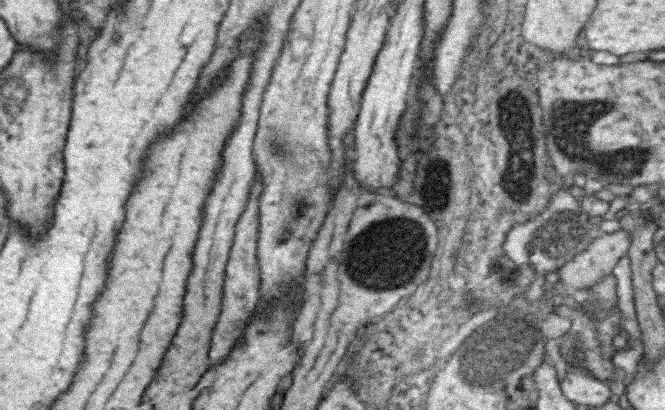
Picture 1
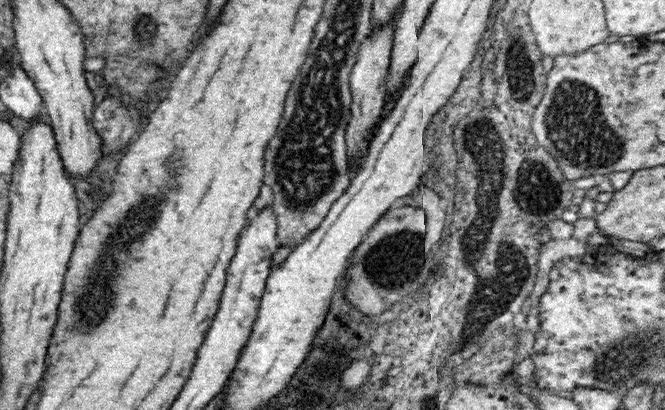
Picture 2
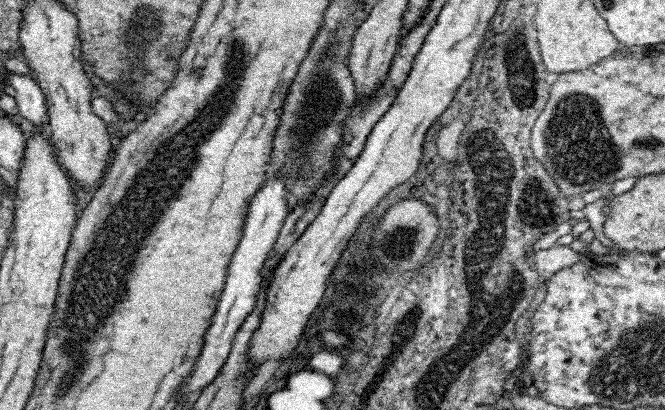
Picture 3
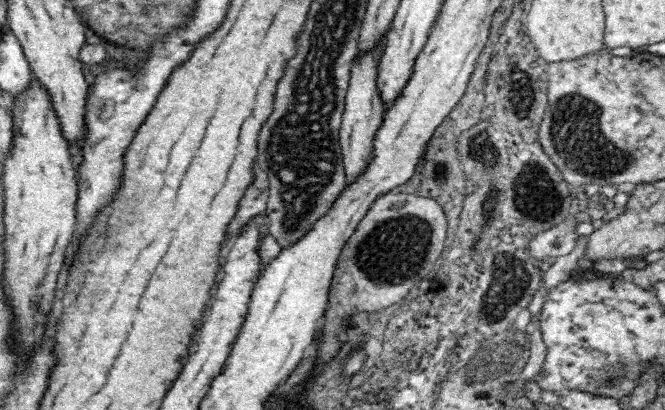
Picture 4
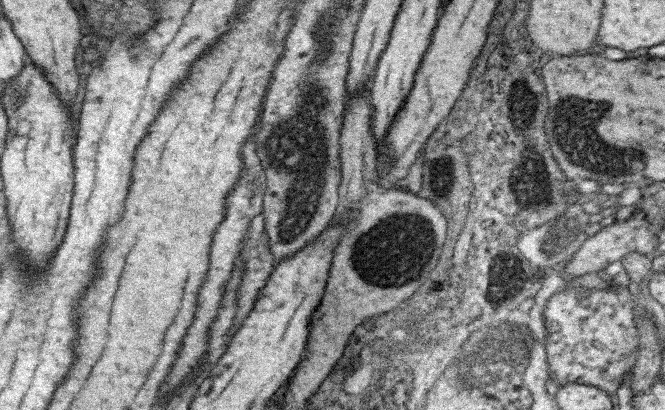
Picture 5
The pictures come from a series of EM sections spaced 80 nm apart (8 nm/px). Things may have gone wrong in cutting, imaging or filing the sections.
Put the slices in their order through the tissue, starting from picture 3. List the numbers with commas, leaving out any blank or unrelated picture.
3, 2, 4, 5, 1

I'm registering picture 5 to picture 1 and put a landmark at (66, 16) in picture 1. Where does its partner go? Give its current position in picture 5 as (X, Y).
(73, 13)

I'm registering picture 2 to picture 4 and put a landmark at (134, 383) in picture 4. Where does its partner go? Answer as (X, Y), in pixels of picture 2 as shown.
(135, 394)

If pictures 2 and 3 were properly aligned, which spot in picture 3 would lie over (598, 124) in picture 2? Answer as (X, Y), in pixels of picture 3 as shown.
(599, 135)

